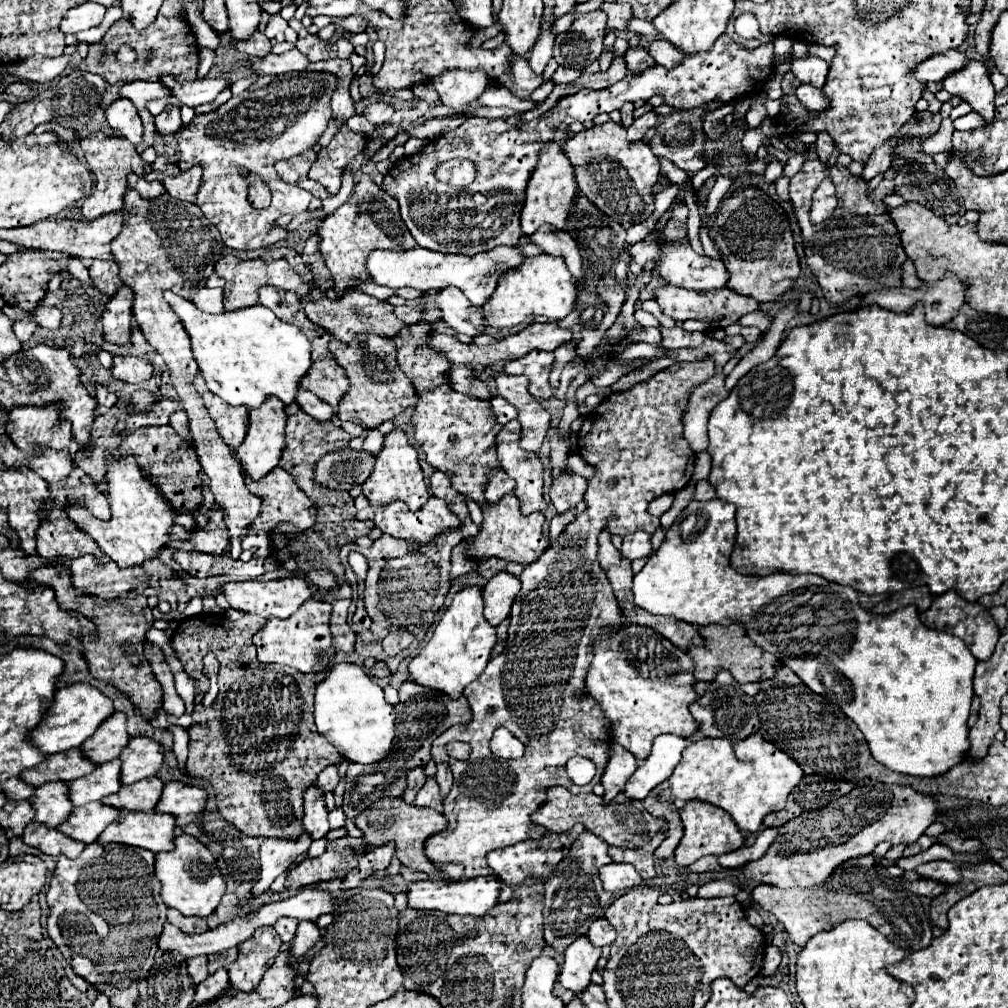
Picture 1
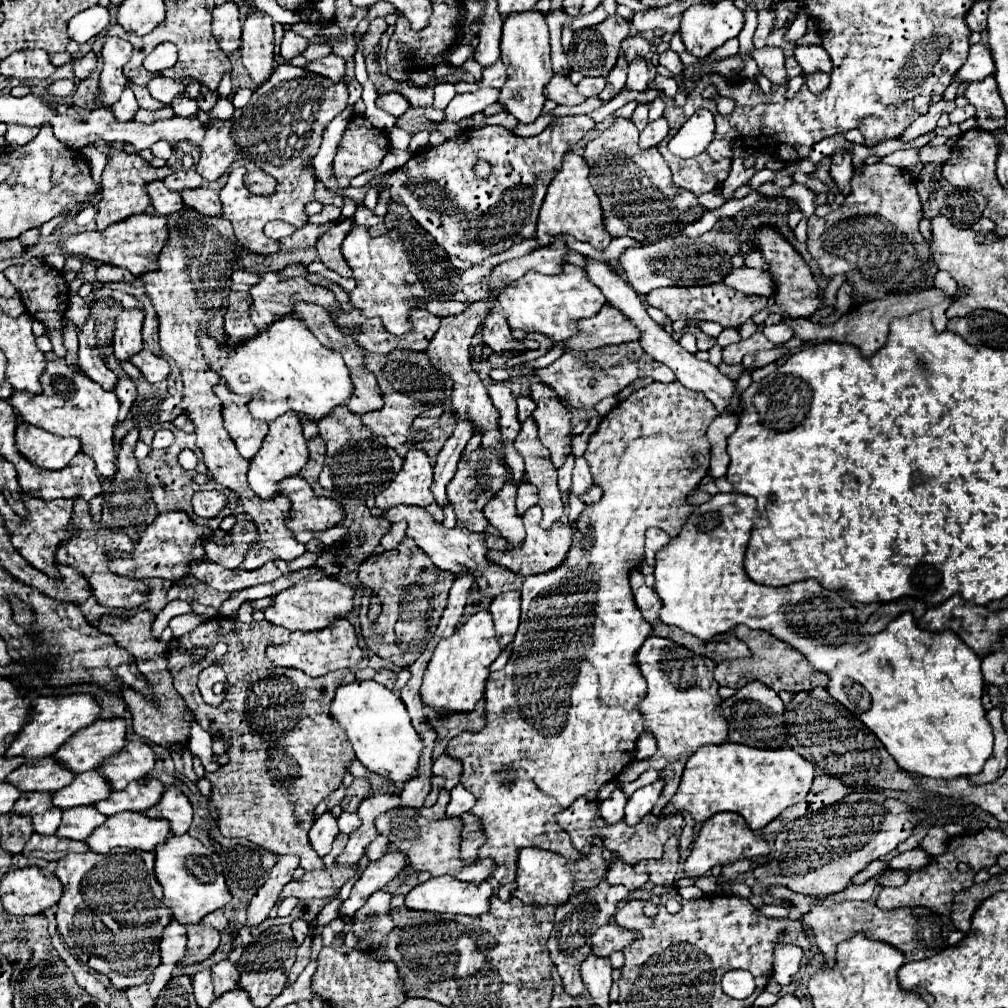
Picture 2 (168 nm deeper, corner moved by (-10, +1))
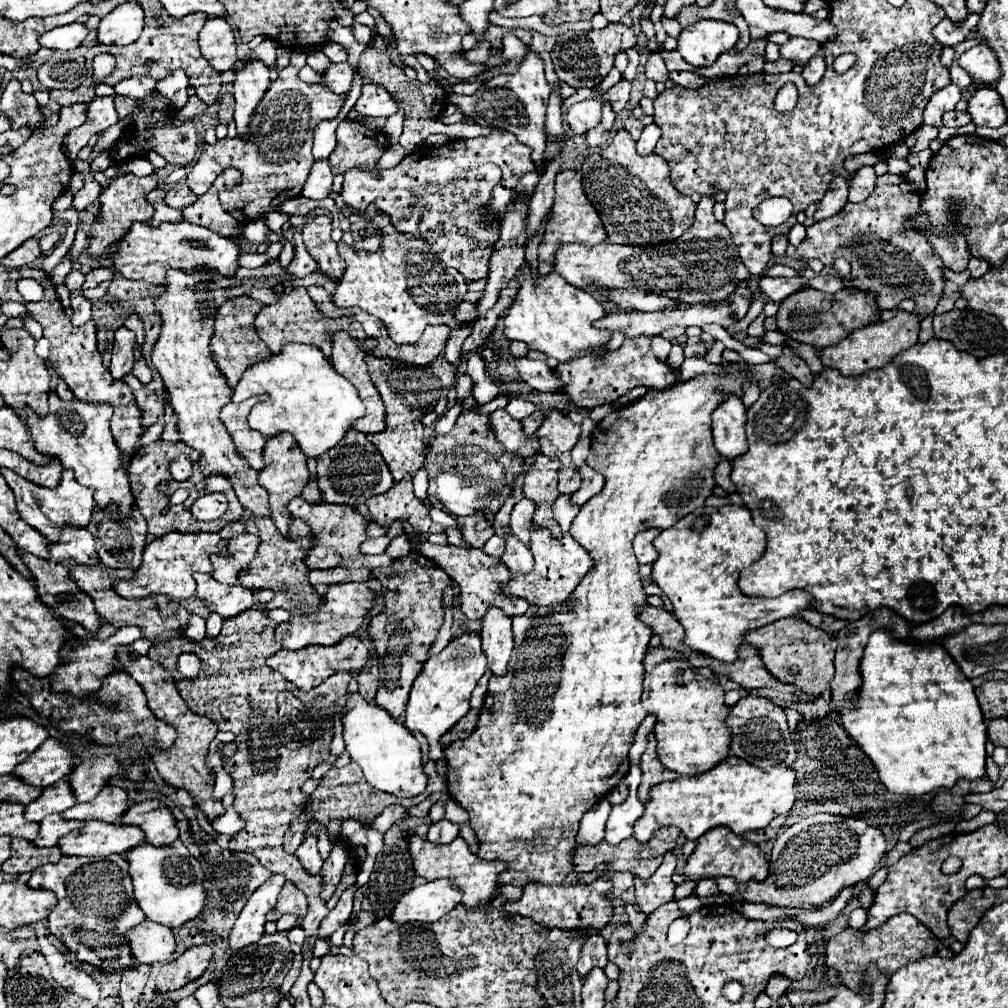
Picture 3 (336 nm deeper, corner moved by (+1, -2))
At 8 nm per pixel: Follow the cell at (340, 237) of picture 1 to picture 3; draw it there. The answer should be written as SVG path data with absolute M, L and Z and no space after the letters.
M405 233L385 235L379 251L372 254L358 252L342 240L337 243L337 246L339 255L347 263L347 269L333 295L335 305L337 307L359 307L359 309L379 317L387 325L389 337L397 345L417 343L427 325L439 325L439 315L453 313L467 295L465 277L457 269L445 267L445 263L429 251L429 245L417 237L407 237Z

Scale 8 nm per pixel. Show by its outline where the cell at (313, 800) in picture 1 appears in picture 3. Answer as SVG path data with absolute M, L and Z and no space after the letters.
M311 835L305 837L303 843L301 843L301 847L295 851L295 855L297 855L297 859L303 865L303 869L309 875L319 875L321 865L323 865L323 859L321 859L321 855L317 851L317 839L313 839Z

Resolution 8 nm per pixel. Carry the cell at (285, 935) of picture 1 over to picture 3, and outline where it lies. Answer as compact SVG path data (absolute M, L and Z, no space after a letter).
M295 927L287 933L287 937L291 941L291 951L301 953L301 947L303 947L303 941L305 941L305 931L301 927Z

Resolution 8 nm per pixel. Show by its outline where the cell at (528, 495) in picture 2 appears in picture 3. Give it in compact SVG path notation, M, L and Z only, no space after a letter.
M521 499L511 513L511 531L513 535L525 545L531 545L531 523L533 523L533 511L535 511L535 503L529 499Z

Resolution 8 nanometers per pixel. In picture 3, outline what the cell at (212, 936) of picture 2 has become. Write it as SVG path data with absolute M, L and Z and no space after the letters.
M197 945L187 949L175 961L161 967L155 979L155 991L169 993L169 991L185 987L189 981L199 979L211 961L211 955L213 953L209 945Z

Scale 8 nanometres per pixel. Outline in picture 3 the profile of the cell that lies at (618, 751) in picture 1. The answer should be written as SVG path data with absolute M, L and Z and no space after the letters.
M601 799L601 803L593 805L581 819L579 833L577 833L577 845L597 845L603 841L605 835L605 823L611 813L611 803L607 799Z

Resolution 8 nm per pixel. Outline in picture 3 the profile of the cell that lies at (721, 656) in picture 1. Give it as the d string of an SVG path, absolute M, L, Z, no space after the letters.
M787 617L777 623L771 623L769 627L751 631L745 637L745 641L759 649L761 659L767 665L767 669L771 671L771 675L781 679L783 683L791 683L807 695L821 695L821 693L829 691L833 673L835 673L833 657L835 657L837 643L835 643L833 635L825 633L823 629L811 627L803 619Z

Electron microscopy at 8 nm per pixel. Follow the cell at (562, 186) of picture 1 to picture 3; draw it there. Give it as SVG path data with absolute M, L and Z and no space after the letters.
M561 171L555 179L555 205L553 215L547 223L543 241L539 245L539 273L549 275L553 271L553 259L555 251L565 243L581 243L581 245L599 245L607 239L605 227L595 211L595 207L589 203L589 199L583 193L581 187L581 175L577 171Z

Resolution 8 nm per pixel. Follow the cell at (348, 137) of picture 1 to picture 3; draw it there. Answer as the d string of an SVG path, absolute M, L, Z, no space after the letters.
M341 121L337 129L337 147L329 157L333 175L353 167L373 169L387 149L389 141L383 131L373 131L355 121Z

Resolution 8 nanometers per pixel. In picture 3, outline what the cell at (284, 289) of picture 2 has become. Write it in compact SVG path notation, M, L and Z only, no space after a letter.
M297 287L289 295L285 295L285 299L279 299L277 303L263 307L261 313L257 315L255 327L257 327L259 337L267 343L267 347L273 353L279 353L283 349L283 345L287 345L287 343L309 343L309 345L315 345L317 349L321 349L327 359L331 359L333 333L345 331L353 339L359 339L359 341L365 341L367 339L363 327L353 317L341 317L341 319L329 319L329 317L325 317L315 307L315 303L307 295L307 289L305 287Z

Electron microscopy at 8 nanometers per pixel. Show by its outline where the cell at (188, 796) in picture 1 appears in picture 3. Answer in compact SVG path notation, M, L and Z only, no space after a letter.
M157 799L129 805L121 817L121 825L137 825L145 833L145 841L155 847L173 843L179 835L171 811Z

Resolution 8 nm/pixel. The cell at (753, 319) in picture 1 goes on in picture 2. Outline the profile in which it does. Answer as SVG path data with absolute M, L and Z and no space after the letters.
M930 288L930 290L920 290L916 294L888 294L880 300L868 300L866 304L860 304L860 306L854 306L848 314L844 314L838 322L830 324L830 326L824 326L824 324L814 324L812 320L808 318L800 318L800 320L794 320L794 318L784 318L782 324L790 326L794 330L794 338L800 338L800 340L824 340L824 338L834 338L836 342L850 342L850 344L856 344L858 348L862 348L862 352L866 356L872 356L872 352L880 350L880 346L884 346L886 342L886 336L888 336L888 324L892 318L898 318L898 316L908 316L908 314L914 314L914 312L920 312L922 308L930 308L932 310L932 322L934 322L934 328L936 332L944 332L946 330L946 308L960 296L962 288L956 290L954 296L946 296L940 288Z

